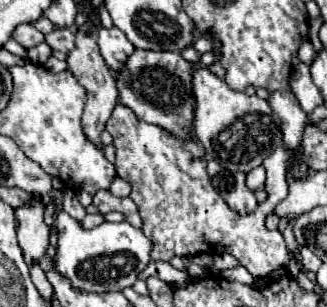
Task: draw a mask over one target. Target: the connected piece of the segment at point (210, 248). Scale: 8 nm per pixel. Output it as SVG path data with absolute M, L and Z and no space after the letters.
M121 104L115 106L105 130L113 136L113 146L117 150L117 176L133 186L131 200L139 208L143 220L141 230L155 244L151 252L153 260L169 262L173 256L227 252L235 256L239 264L253 274L253 278L265 278L271 270L283 268L289 262L281 232L269 232L265 228L265 218L271 208L287 197L285 174L291 152L285 146L277 146L263 162L263 168L267 170L265 190L269 192L269 198L259 204L253 214L241 216L239 212L233 212L213 188L205 172L207 158L199 142L183 142L159 126L141 122Z

